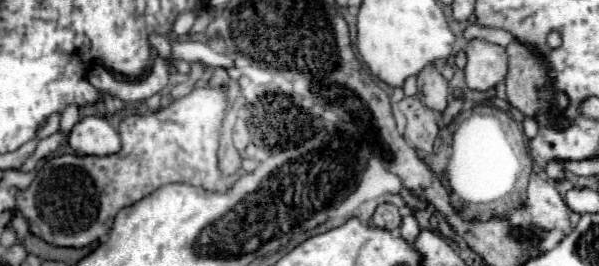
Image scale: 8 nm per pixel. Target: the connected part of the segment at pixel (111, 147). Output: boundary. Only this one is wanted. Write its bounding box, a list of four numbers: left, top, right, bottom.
[67,116,121,156]

